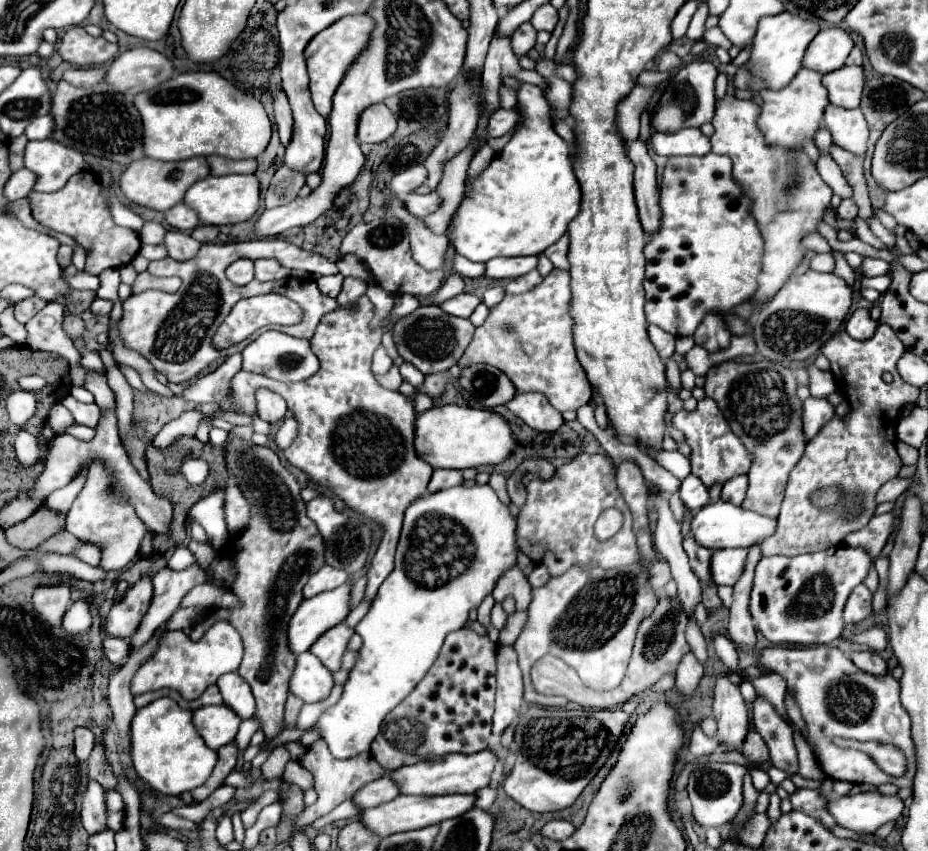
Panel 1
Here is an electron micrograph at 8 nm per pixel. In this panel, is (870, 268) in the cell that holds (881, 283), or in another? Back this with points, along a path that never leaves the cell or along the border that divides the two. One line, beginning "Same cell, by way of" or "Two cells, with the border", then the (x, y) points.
Two cells, with the border (863, 277), (874, 278), (877, 276), (882, 276), (883, 274), (890, 273)

